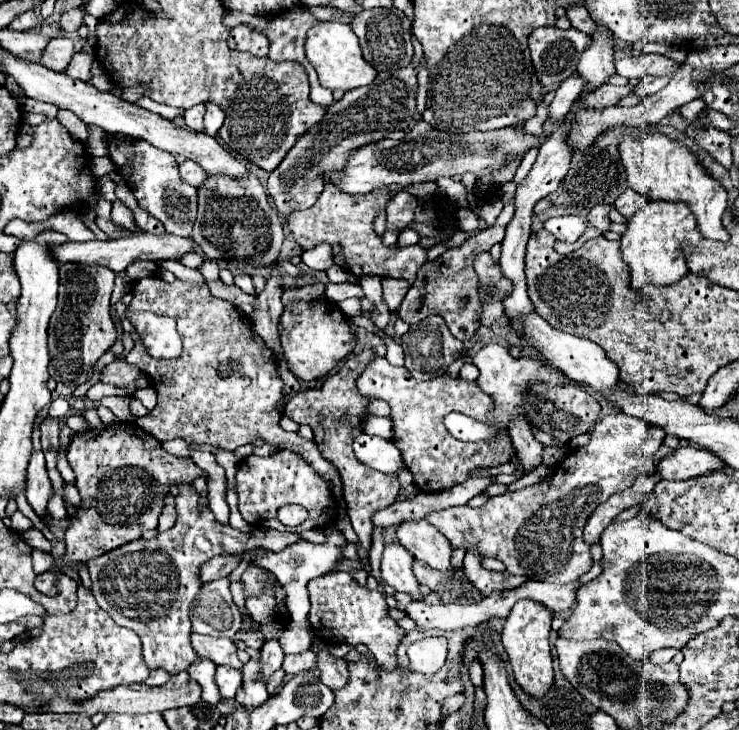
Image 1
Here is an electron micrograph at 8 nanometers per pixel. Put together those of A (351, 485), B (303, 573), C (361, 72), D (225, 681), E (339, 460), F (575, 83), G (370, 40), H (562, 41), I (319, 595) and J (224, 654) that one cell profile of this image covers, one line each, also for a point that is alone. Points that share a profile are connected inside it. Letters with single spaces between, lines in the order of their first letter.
A E
B
C
D
F
G
H
I
J

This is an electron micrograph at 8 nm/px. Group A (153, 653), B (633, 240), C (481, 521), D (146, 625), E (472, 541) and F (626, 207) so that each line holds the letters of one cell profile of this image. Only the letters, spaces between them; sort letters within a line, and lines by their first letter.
A D
B
C E
F

